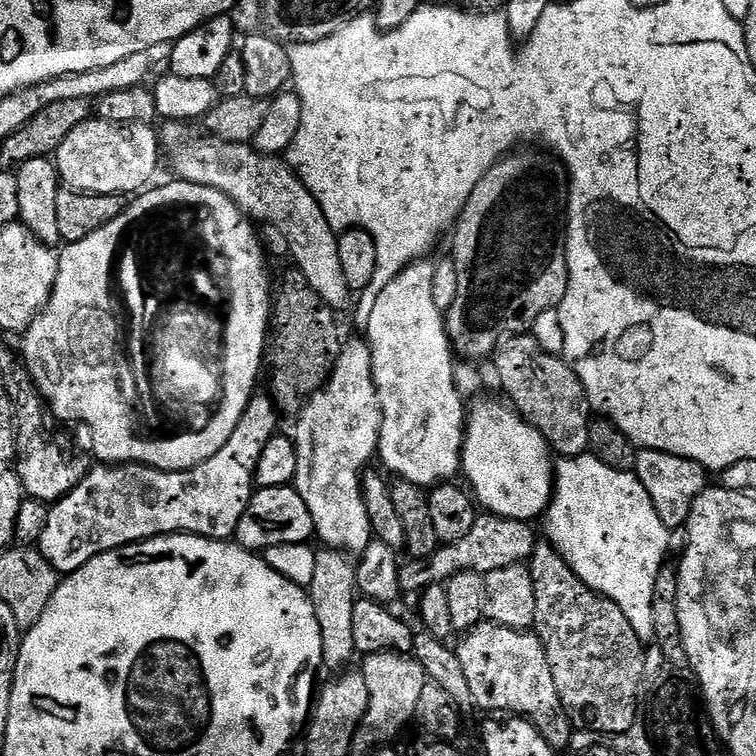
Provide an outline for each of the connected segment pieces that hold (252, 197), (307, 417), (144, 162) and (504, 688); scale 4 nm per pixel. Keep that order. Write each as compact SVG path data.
M168 122L163 127L162 144L165 149L185 143L176 152L175 175L179 179L219 188L227 192L253 221L269 220L288 243L291 263L302 274L306 274L308 284L317 291L322 302L337 310L347 306L350 293L338 259L339 235L330 226L330 222L326 222L326 214L322 214L322 206L318 206L314 194L306 190L304 183L297 178L287 162L280 156L267 156L256 151L251 143L218 140L211 134L188 140L188 132L184 129L187 127L180 122Z
M363 339L345 343L327 382L308 400L295 424L298 470L294 487L310 506L319 543L339 552L364 552L374 535L361 477L380 446L382 410L372 373L372 351Z
M99 118L84 120L82 126L58 146L54 157L63 187L94 196L136 194L147 189L153 183L152 175L160 164L162 153L162 144L154 129L152 124L133 124L129 131L127 127Z
M481 622L463 633L461 640L464 641L455 653L462 662L477 709L485 708L488 714L511 714L529 720L554 750L567 749L571 745L574 725L558 698L558 686L554 686L554 674L550 674L550 662L539 636L528 630Z

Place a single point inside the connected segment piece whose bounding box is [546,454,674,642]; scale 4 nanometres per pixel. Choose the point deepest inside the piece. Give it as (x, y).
(601, 521)

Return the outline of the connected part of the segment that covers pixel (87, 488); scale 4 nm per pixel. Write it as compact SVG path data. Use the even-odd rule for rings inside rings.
M253 395L252 401L239 420L234 434L230 434L230 442L214 454L214 458L206 458L198 466L185 472L164 472L161 468L150 468L146 464L118 464L115 466L96 466L82 478L82 482L70 494L55 501L49 507L49 520L38 543L40 552L61 574L76 572L90 558L115 548L124 548L127 544L140 544L143 540L153 540L156 536L205 536L208 540L231 541L236 535L238 522L242 522L242 514L246 514L246 506L252 501L252 493L256 483L256 467L258 458L262 458L262 450L270 442L270 438L278 435L276 428L282 421L281 413L271 395Z

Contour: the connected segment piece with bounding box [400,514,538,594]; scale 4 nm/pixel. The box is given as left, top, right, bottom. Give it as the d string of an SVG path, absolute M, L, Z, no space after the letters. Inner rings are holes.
M491 514L477 515L474 527L458 542L441 544L436 552L424 558L412 558L400 566L401 593L423 593L431 584L444 584L459 572L479 572L487 574L494 570L502 570L506 566L514 566L531 561L532 551L536 549L538 537L532 529L533 525L526 520L502 518Z

